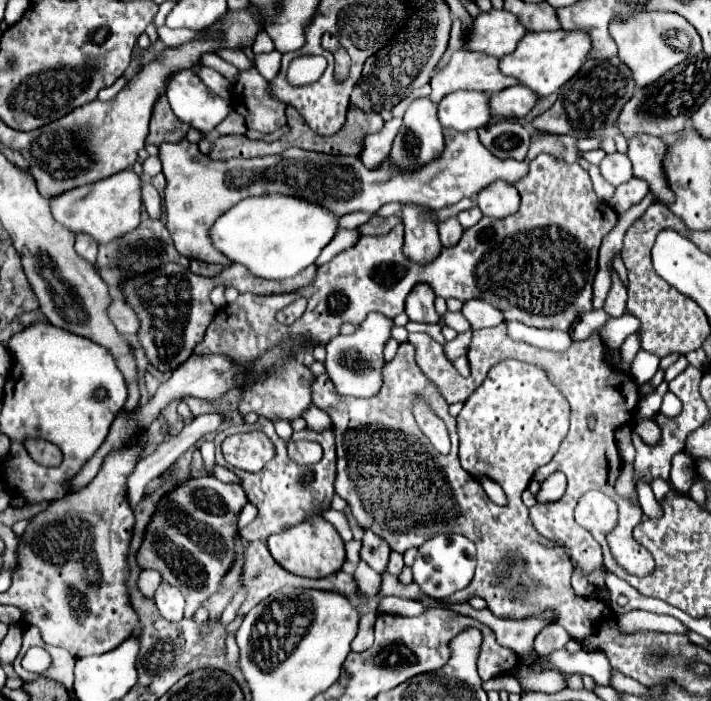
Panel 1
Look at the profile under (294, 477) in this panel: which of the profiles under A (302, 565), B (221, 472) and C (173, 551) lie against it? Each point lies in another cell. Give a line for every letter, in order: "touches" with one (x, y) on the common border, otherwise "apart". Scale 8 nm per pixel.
A: touches (292, 527)
B: touches (234, 473)
C: touches (244, 492)

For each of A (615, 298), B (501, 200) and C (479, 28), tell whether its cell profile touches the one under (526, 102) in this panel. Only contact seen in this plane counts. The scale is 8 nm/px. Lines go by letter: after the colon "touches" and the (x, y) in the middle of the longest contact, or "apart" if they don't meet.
A: apart
B: apart
C: apart

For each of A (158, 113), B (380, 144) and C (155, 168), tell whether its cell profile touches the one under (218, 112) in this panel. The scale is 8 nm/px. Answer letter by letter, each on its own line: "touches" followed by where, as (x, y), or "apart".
A: touches (174, 113)
B: apart
C: apart

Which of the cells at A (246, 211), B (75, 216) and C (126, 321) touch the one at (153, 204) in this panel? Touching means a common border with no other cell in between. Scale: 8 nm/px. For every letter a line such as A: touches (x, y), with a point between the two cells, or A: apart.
A: apart
B: touches (138, 187)
C: apart

